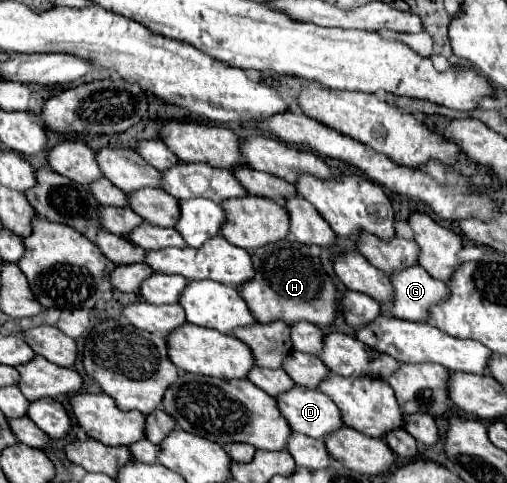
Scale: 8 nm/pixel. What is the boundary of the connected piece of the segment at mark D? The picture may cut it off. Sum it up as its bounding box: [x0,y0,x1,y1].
[277,385,345,439]

